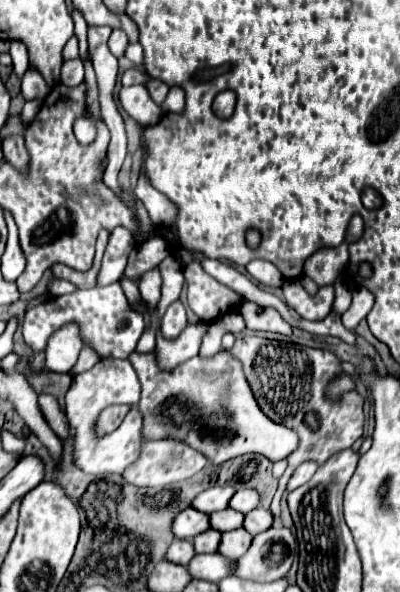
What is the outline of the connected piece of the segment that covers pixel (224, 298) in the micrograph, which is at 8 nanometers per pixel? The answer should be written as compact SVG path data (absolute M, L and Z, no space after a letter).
M191 251L193 259L183 265L183 277L189 285L189 305L203 321L213 321L231 309L237 293L213 279L201 267L201 253Z

